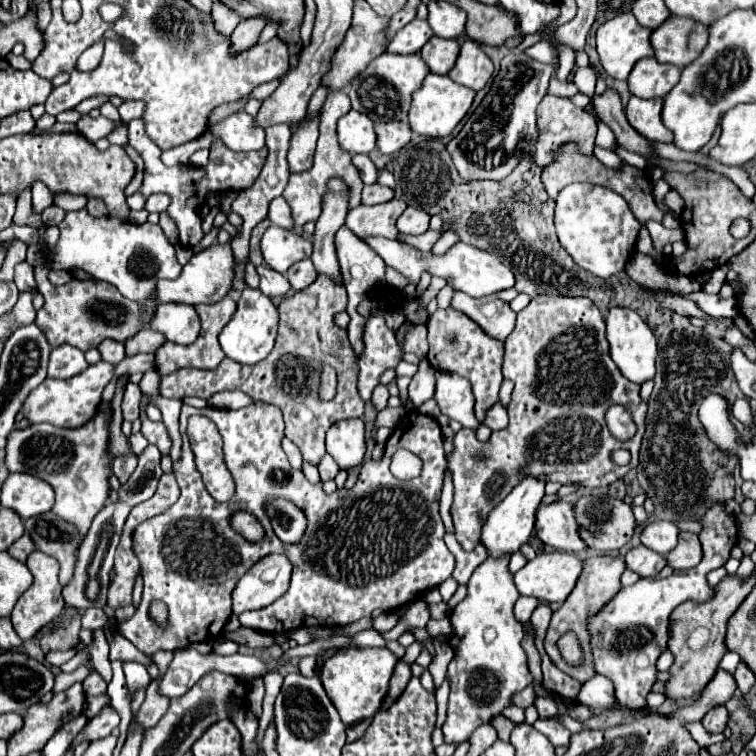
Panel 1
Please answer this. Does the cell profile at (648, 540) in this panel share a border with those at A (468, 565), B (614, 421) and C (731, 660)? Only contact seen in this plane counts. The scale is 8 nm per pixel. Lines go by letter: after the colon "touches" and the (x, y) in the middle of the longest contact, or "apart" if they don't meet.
A: apart
B: apart
C: apart

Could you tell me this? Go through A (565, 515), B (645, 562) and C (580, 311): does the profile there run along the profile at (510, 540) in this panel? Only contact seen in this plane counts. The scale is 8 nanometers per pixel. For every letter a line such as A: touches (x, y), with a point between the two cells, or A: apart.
A: touches (534, 516)
B: apart
C: touches (503, 499)

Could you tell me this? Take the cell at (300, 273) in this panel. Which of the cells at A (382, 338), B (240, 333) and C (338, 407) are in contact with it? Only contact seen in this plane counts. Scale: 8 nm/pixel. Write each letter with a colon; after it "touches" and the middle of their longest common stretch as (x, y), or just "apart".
A: apart
B: apart
C: touches (309, 284)

